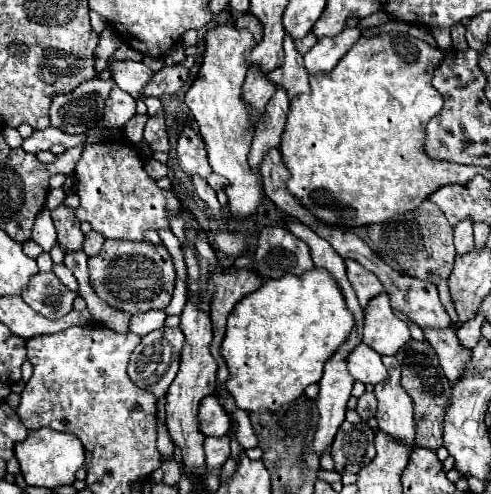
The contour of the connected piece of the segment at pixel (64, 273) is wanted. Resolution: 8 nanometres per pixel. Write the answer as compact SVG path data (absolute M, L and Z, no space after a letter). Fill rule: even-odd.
M58 263L58 265L54 265L54 269L56 269L56 275L58 275L58 279L70 289L70 291L78 291L78 281L76 281L76 277L72 275L72 271L64 265L64 263Z

